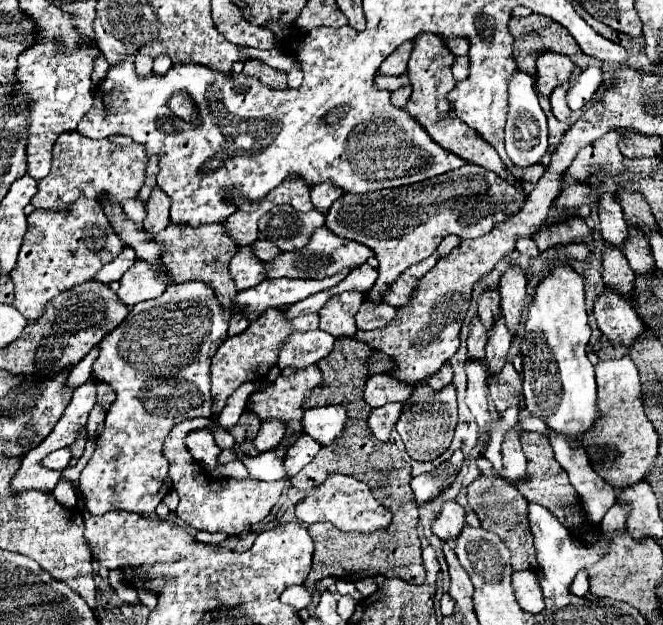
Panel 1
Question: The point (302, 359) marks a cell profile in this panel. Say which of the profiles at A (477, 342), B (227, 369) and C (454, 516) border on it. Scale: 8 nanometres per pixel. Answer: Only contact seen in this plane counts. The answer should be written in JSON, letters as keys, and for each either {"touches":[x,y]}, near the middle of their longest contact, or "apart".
{"A":"apart","B":{"touches":[288,337]},"C":"apart"}

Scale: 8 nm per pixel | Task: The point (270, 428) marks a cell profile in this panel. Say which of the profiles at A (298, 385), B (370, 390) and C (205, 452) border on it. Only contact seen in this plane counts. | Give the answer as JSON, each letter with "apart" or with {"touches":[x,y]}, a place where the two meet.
{"A":{"touches":[275,419]},"B":"apart","C":"apart"}

